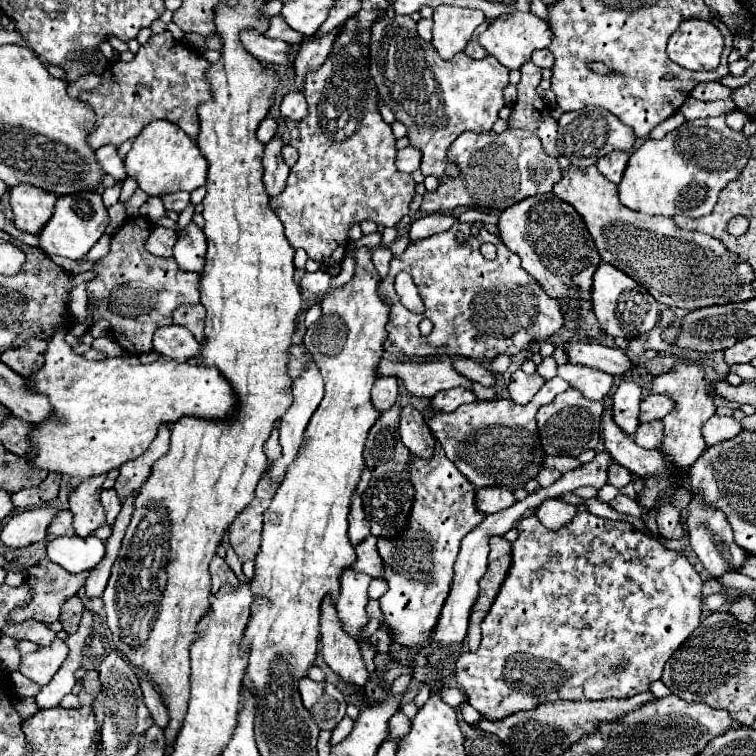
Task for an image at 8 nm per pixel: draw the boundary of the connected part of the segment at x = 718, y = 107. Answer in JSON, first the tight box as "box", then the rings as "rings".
{"box":[680,97,736,119],"rings":[[[688,97],[686,103],[682,103],[680,111],[686,119],[698,119],[698,117],[716,117],[716,115],[728,115],[736,109],[736,103],[732,97],[724,101],[698,101],[694,97]]]}

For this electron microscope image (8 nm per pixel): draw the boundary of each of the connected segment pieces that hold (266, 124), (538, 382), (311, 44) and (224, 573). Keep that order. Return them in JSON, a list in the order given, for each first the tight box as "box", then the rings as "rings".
[{"box":[258,117,278,143],"rings":[[[266,117],[262,123],[260,123],[260,129],[258,129],[258,139],[262,143],[268,143],[278,131],[278,119],[272,119],[272,117]]]},{"box":[508,369,546,405],"rings":[[[518,369],[518,371],[514,371],[512,381],[510,381],[510,387],[508,387],[510,399],[512,399],[514,403],[524,405],[524,403],[532,401],[532,397],[540,391],[540,387],[542,387],[544,383],[546,383],[546,379],[540,377],[538,373],[526,375],[522,369]]]},{"box":[296,23,344,89],"rings":[[[344,23],[336,25],[328,35],[312,35],[312,37],[306,37],[304,43],[300,45],[298,49],[298,55],[296,55],[296,87],[302,89],[302,77],[306,77],[306,73],[310,69],[318,69],[322,65],[322,61],[328,57],[340,29],[342,29]]]},{"box":[210,557,238,595],"rings":[[[214,557],[214,561],[210,563],[210,577],[212,577],[212,595],[216,595],[222,589],[222,585],[232,585],[234,589],[238,589],[238,579],[222,557]]]}]

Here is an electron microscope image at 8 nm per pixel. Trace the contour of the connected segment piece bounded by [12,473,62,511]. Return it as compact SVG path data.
M50 473L50 481L44 481L40 487L30 489L30 493L14 493L12 501L18 507L18 511L24 511L26 507L40 507L52 503L58 497L60 483L62 483L62 475Z

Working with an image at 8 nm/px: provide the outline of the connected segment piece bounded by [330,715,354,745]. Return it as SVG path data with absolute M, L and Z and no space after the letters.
M346 715L346 717L344 717L340 723L338 723L338 727L334 729L330 743L332 743L332 745L338 745L338 743L340 743L340 741L342 741L342 739L344 739L348 733L350 733L352 725L354 725L354 721L352 721L352 719Z

